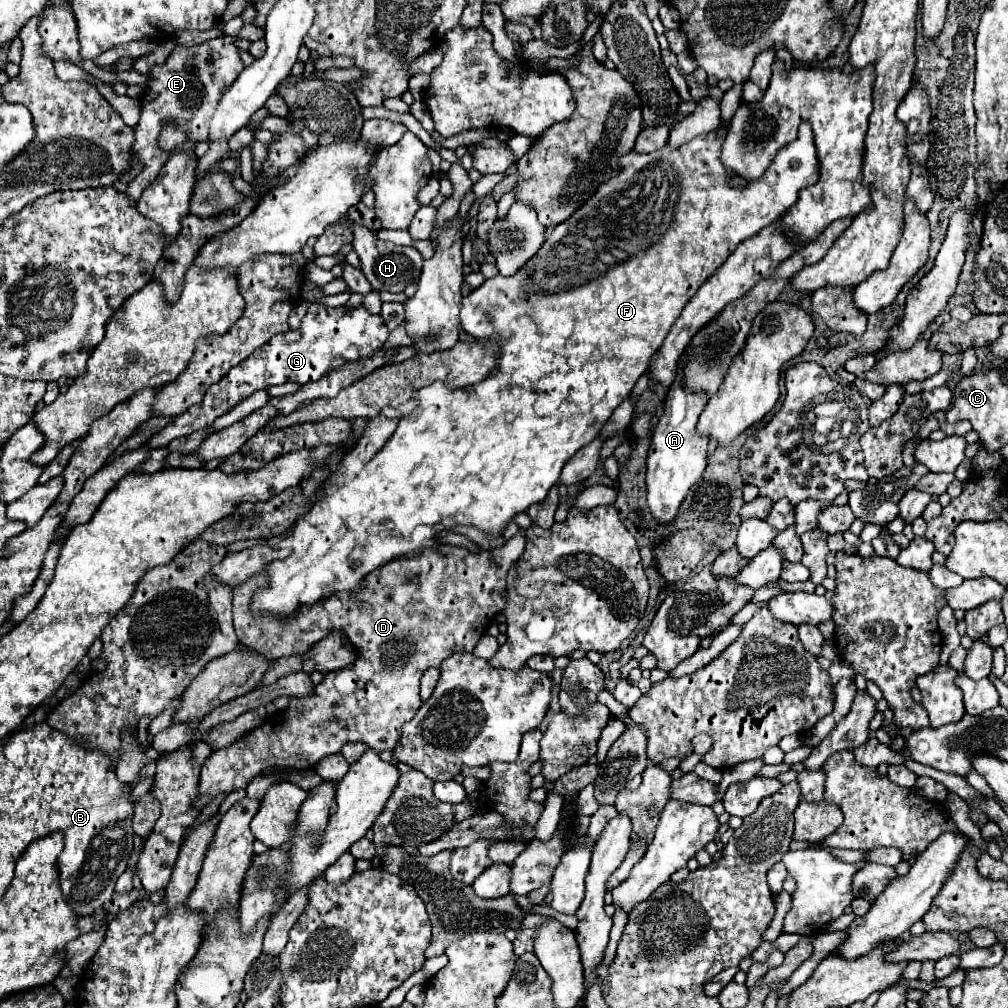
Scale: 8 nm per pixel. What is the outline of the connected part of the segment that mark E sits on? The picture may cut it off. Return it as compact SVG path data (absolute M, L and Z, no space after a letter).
M229 36L203 42L201 46L195 46L195 48L177 46L165 64L161 66L157 64L151 70L153 80L147 86L147 92L141 96L143 106L141 106L139 124L135 128L135 144L133 144L133 154L137 154L137 158L145 164L145 170L129 184L125 192L127 196L137 200L139 194L145 190L145 186L149 186L157 178L159 170L169 158L169 152L163 152L157 146L157 138L163 122L173 122L187 130L189 142L183 144L181 150L191 154L195 142L209 138L209 122L213 118L213 112L223 92L235 82L241 70L243 70L243 62L239 58L239 50L233 44L233 38Z

